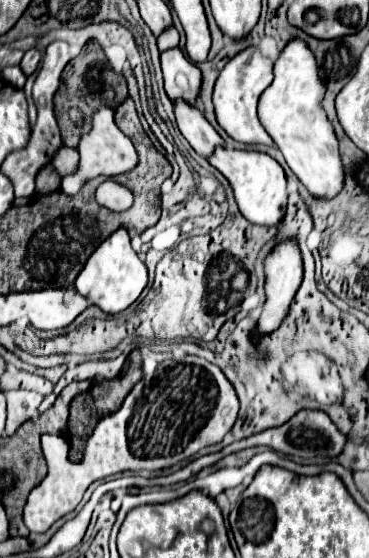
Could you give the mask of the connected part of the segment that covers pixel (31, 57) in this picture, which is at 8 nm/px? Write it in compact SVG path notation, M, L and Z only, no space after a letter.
M31 48L31 50L25 52L25 56L23 56L23 60L21 60L21 70L25 72L25 76L33 74L33 70L35 70L37 64L39 64L39 60L41 60L41 52L39 52L37 48Z

